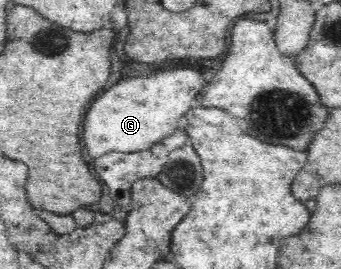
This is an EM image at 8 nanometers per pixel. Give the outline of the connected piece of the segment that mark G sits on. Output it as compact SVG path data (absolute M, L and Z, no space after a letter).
M179 68L147 78L127 78L111 86L89 108L83 122L83 144L89 156L109 152L139 152L171 136L182 124L180 118L191 110L191 102L205 86L201 72Z

